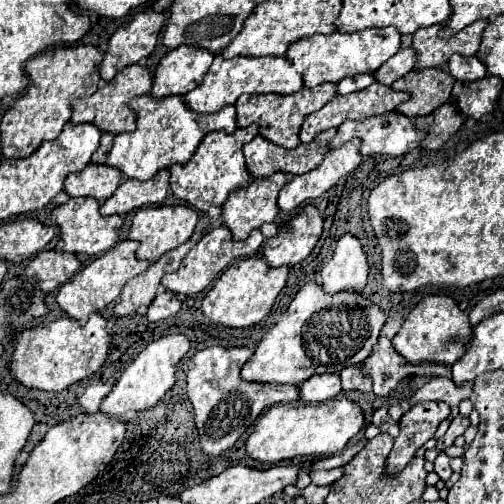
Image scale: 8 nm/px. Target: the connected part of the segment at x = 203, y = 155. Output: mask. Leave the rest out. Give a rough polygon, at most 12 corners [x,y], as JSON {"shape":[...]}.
{"shape":[[256,124],[208,132],[170,168],[172,194],[200,212],[250,182]]}

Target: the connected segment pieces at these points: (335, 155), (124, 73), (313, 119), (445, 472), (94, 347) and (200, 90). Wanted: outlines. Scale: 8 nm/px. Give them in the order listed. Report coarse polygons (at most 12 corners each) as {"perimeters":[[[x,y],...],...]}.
{"perimeters":[[[360,140],[330,150],[318,168],[278,194],[290,212],[322,196],[360,164]],[[132,64],[92,96],[72,102],[72,124],[132,132],[134,96],[148,94],[152,74]],[[372,86],[332,98],[304,118],[300,142],[344,120],[396,110],[410,98],[390,86]],[[444,452],[434,460],[434,472],[446,482],[452,476],[450,458]],[[62,316],[12,338],[10,374],[62,392],[106,360],[106,320]],[[282,56],[214,62],[186,106],[212,114],[240,94],[294,94]]]}

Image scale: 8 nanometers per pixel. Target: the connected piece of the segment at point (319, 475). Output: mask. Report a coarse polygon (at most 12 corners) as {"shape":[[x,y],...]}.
{"shape":[[342,468],[316,470],[313,483],[328,486],[343,476]]}

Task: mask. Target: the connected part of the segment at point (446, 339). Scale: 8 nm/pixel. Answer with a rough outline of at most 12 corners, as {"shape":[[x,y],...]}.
{"shape":[[424,296],[392,338],[408,362],[452,364],[472,336],[450,296]]}

